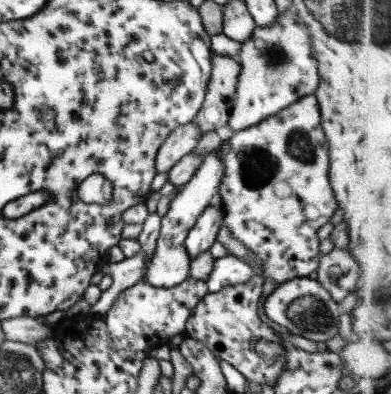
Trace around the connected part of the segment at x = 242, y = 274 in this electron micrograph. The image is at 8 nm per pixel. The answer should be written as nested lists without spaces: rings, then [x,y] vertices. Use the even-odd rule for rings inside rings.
[[[225,254],[214,259],[212,271],[205,279],[206,288],[213,293],[227,285],[245,283],[251,275],[254,275],[253,269],[247,263],[233,255]]]

